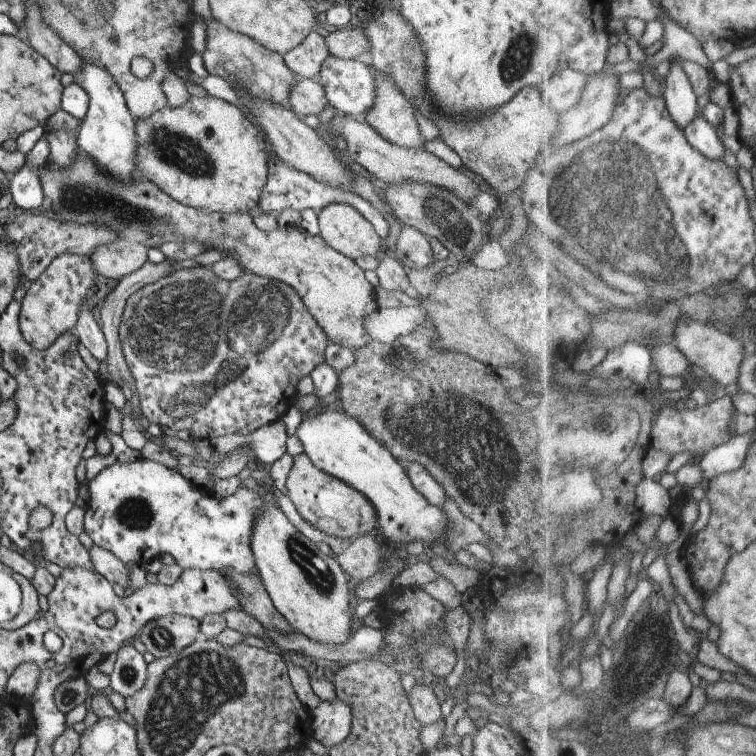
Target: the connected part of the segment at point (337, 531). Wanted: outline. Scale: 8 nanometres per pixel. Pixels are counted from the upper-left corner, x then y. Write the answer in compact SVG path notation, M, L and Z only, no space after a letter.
M303 452L292 459L293 464L285 480L285 490L289 502L301 519L314 529L340 538L375 533L378 526L377 514L363 494L345 485L345 481L317 469Z

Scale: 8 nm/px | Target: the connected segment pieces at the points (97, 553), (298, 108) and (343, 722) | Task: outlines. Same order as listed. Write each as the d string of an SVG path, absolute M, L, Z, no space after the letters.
M95 544L86 552L88 553L92 570L99 576L104 577L109 584L117 583L123 588L130 584L125 565L111 552Z
M295 78L288 91L288 106L297 117L319 116L326 105L327 100L319 83L313 82L312 79Z
M335 698L332 702L321 701L320 704L310 712L312 738L326 749L341 743L350 734L350 708L346 703Z

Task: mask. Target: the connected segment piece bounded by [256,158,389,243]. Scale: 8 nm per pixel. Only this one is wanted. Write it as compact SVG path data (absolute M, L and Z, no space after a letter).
M277 158L276 161L268 161L267 171L266 184L256 204L263 213L277 215L284 209L292 209L295 211L311 209L317 213L325 208L325 206L334 203L344 203L350 205L356 212L359 212L361 217L365 218L366 222L369 222L369 225L373 228L373 231L376 232L377 236L383 240L383 243L385 242L384 239L389 234L389 224L387 224L381 212L379 212L375 206L371 206L369 202L356 195L353 191L350 191L347 187L336 187L333 189L331 186L314 180L311 176L283 164L279 158Z

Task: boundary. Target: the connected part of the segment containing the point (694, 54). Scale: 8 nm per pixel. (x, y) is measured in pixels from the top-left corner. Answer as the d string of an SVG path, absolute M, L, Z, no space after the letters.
M663 6L661 20L666 25L666 34L663 36L665 47L658 53L653 54L651 58L644 60L642 65L646 69L648 67L654 68L659 63L667 61L669 56L672 56L672 58L686 59L701 64L702 67L710 70L712 63L707 57L701 42L691 32L679 28L671 16L665 12Z

